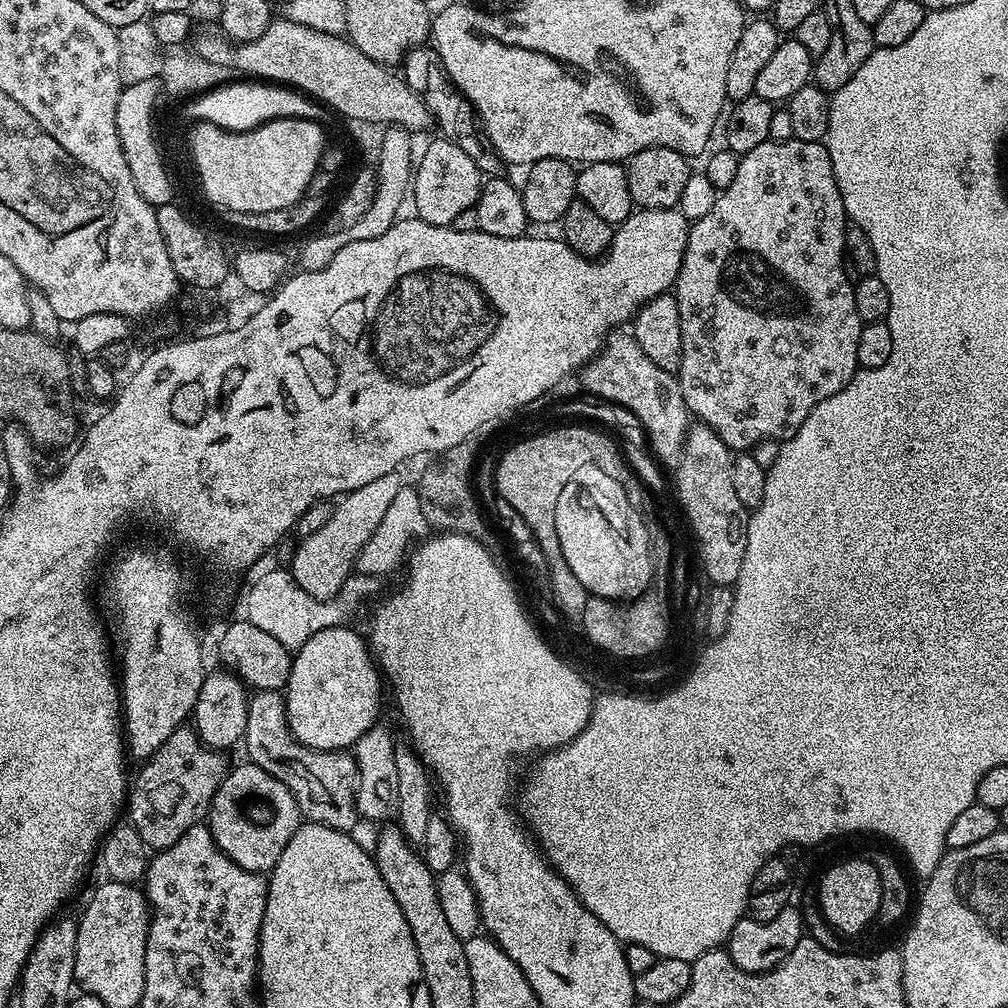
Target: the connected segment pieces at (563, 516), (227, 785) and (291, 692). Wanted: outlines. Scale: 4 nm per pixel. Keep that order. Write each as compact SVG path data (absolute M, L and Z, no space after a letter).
M563 488L555 493L552 510L552 525L556 528L554 539L562 546L566 566L574 570L574 578L589 594L606 600L621 599L624 580L624 544L616 540L616 532L604 524L604 516L596 512L596 504L580 492L580 488Z
M243 763L229 771L214 794L206 824L217 846L235 864L251 872L266 874L276 865L282 850L286 850L286 842L290 842L296 829L301 827L302 817L290 790L286 790L278 778L266 774L266 770L254 763Z
M345 626L342 628L327 628L326 630L318 630L318 634L314 634L314 638L310 638L300 648L295 649L292 657L292 669L290 670L290 678L288 679L288 687L286 689L286 699L284 708L288 712L288 725L294 734L294 738L298 742L302 742L306 746L310 746L314 750L322 750L323 752L339 752L341 750L351 749L355 740L363 741L367 737L368 732L377 723L376 715L380 712L380 684L382 688L382 673L378 667L377 661L372 655L372 649L369 641L364 640L355 632L355 627Z

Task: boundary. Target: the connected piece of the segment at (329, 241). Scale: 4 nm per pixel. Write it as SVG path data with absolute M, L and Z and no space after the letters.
M392 126L387 129L378 161L380 165L375 165L374 171L376 173L376 197L370 206L370 210L366 210L366 215L358 221L355 226L350 226L350 230L342 230L342 234L317 234L308 245L300 252L300 260L305 269L311 270L313 268L324 268L326 262L330 262L330 258L334 258L334 254L338 254L338 250L342 250L342 246L350 246L359 240L366 238L380 238L382 234L386 234L386 230L390 230L390 226L394 226L398 217L401 215L400 207L403 206L404 200L406 204L406 197L409 195L412 187L412 173L414 171L414 152L412 156L412 140L407 128L399 126Z

